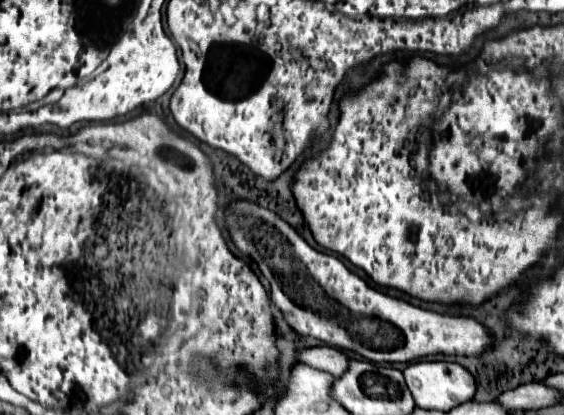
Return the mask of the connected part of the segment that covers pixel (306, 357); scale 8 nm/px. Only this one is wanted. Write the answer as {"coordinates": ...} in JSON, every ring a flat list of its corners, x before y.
{"coordinates":[[321,345,321,347,303,349,299,353,299,361,305,363,305,365,311,365,315,369,323,369,323,371,335,375,335,377,339,377,339,375,345,373,349,357,343,351,335,349,335,347]]}

